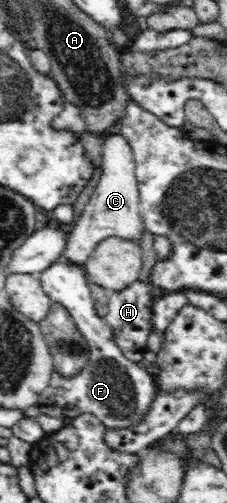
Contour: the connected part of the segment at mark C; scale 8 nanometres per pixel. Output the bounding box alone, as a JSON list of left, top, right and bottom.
[62,135,145,265]

